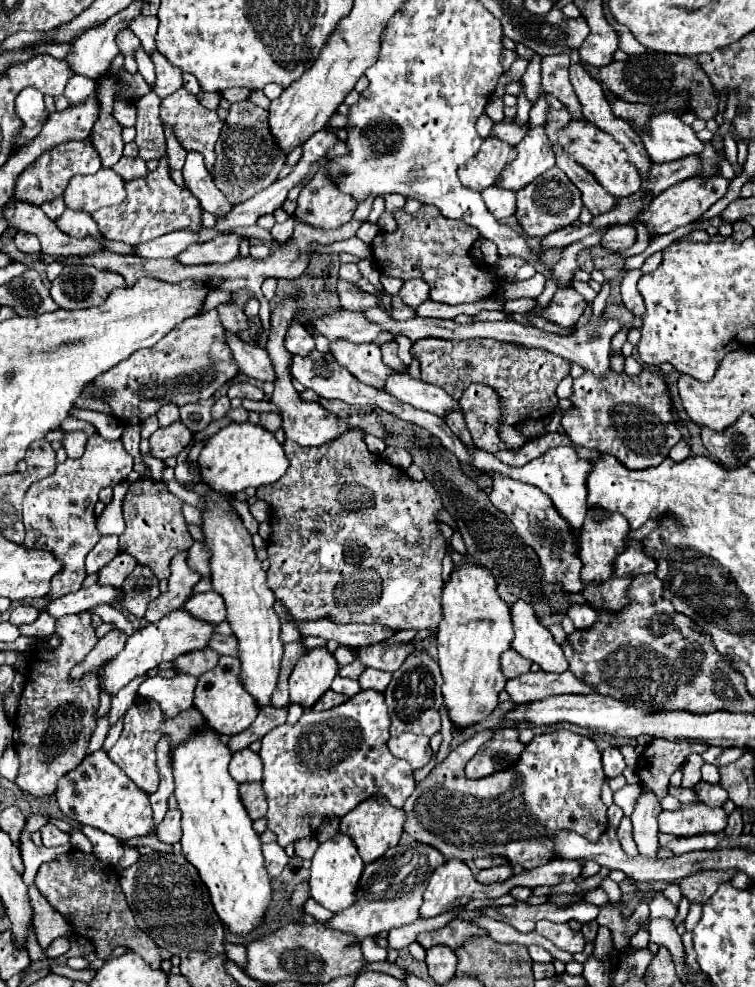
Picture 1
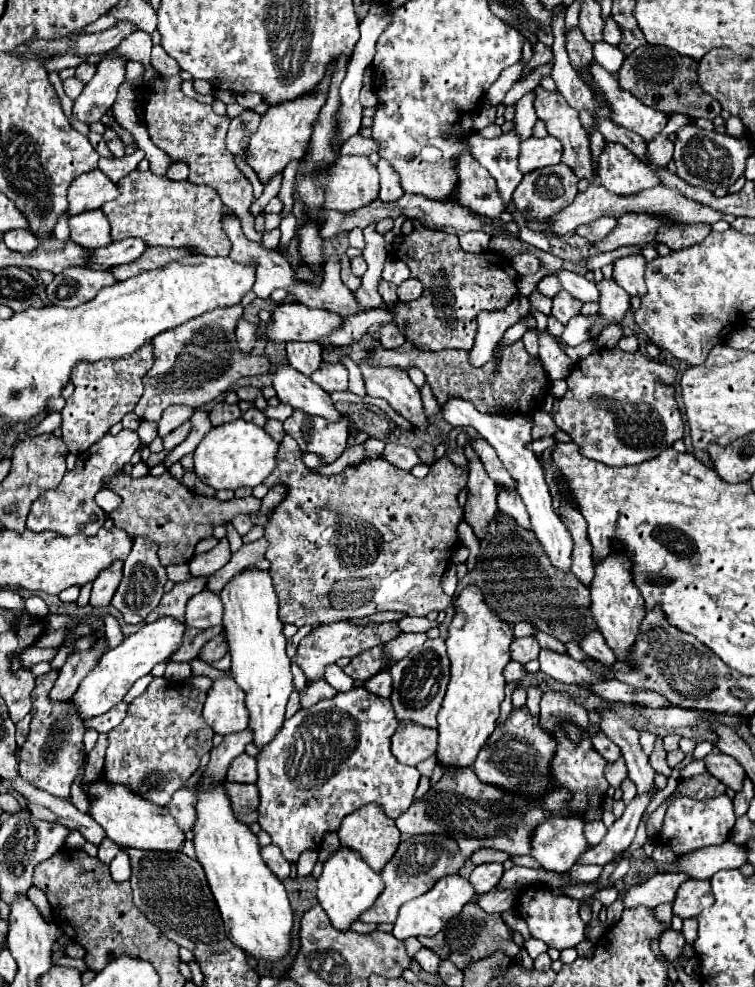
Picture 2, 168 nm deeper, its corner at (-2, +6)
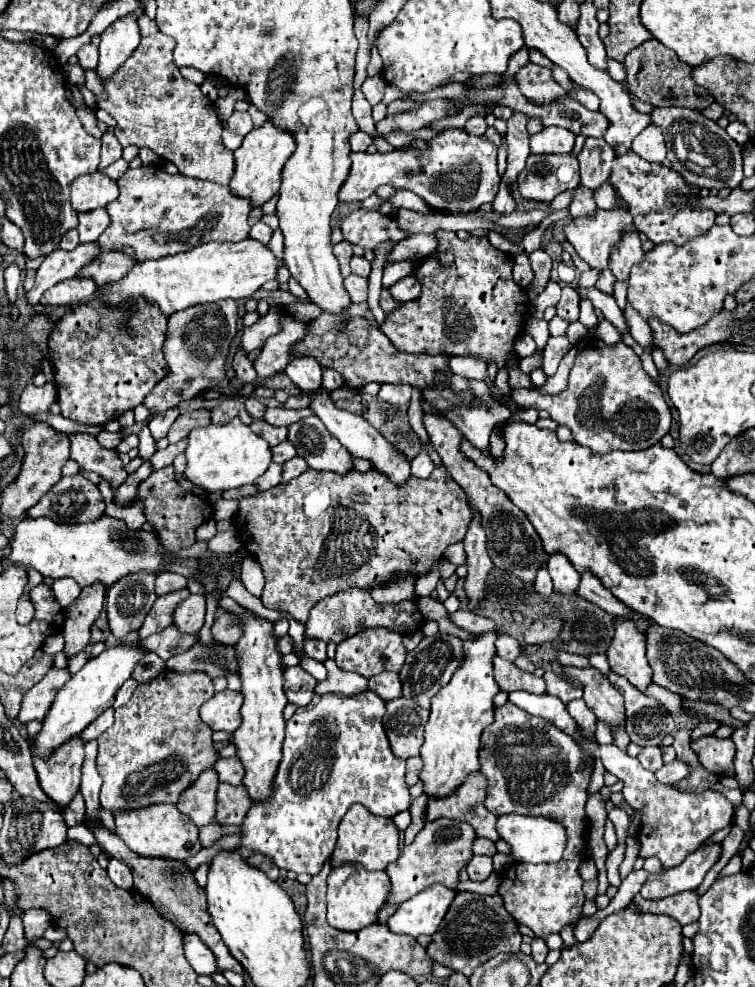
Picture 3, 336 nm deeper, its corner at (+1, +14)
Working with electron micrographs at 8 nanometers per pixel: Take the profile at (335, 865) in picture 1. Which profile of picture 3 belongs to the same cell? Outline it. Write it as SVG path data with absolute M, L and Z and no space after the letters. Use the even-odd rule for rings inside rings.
M342 864L332 868L328 874L328 924L346 932L356 932L374 924L388 892L390 878L386 872L368 872L358 864Z

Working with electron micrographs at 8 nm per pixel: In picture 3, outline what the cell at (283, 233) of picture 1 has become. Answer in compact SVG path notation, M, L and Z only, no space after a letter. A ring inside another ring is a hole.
M256 222L250 230L250 238L262 242L262 244L268 244L270 238L272 238L272 228L268 228L264 222Z

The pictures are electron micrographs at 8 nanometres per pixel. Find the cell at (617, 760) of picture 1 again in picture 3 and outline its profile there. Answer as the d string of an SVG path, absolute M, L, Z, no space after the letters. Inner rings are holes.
M574 700L574 702L570 702L568 706L568 712L570 712L570 716L578 722L578 726L586 732L586 734L596 734L596 716L592 714L592 710L582 702L582 700Z

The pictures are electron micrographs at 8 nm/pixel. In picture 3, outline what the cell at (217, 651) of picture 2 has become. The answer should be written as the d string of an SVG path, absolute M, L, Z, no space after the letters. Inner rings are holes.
M222 614L216 618L216 622L212 626L214 642L224 642L224 646L232 646L238 642L240 636L242 636L242 630L240 630L238 622L234 622L230 618L230 614Z

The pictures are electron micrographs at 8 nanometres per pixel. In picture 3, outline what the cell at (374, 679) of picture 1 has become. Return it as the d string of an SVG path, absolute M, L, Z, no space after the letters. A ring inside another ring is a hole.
M382 672L382 674L372 676L368 680L368 688L374 690L376 694L382 694L382 698L386 698L386 702L402 696L402 684L400 684L400 678L396 672Z

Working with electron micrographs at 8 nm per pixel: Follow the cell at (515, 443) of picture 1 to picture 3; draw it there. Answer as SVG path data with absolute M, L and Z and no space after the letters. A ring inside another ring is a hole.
M552 554L548 560L548 572L554 580L554 590L562 594L574 594L578 588L578 572L574 566L570 566L568 558L562 558L562 554Z

